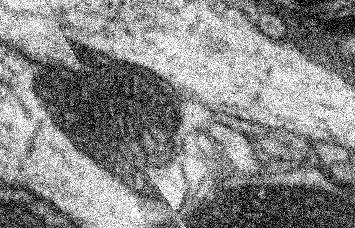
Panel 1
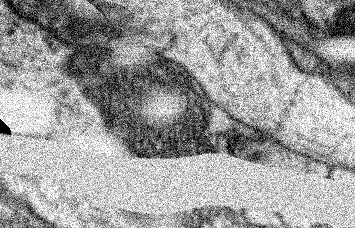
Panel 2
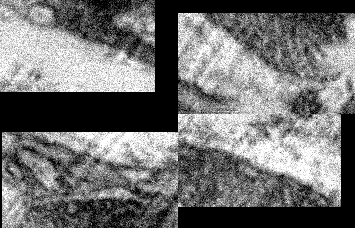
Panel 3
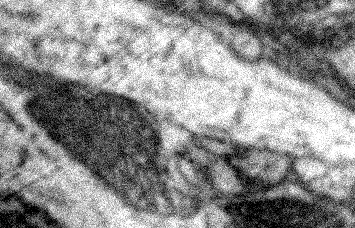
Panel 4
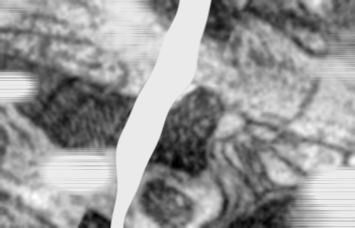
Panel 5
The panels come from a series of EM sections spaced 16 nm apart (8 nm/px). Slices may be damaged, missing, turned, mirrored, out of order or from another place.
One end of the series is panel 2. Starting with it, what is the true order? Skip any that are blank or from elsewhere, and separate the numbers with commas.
2, 5, 4, 1, 3

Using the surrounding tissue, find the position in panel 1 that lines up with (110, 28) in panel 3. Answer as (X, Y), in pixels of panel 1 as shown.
(335, 52)

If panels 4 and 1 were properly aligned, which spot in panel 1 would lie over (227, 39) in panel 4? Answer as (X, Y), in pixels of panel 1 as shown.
(253, 17)

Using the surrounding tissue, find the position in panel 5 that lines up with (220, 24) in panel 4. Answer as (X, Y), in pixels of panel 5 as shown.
(282, 20)

